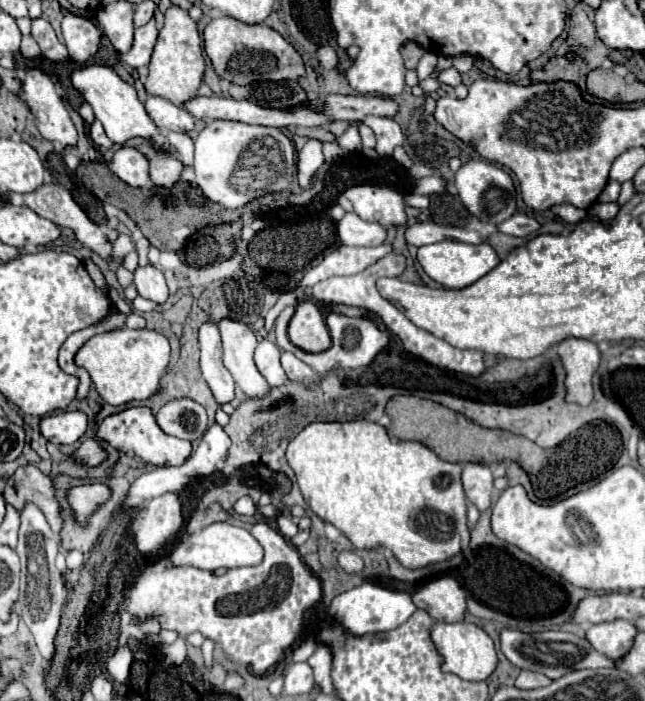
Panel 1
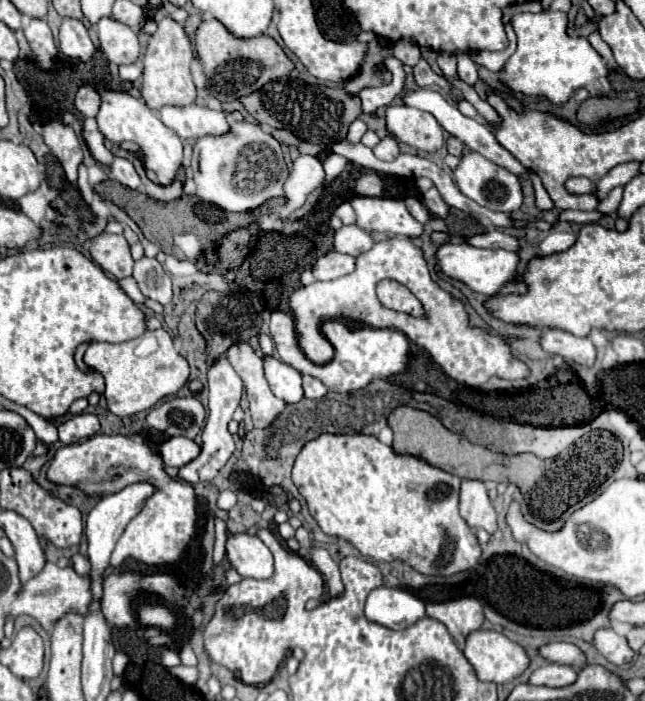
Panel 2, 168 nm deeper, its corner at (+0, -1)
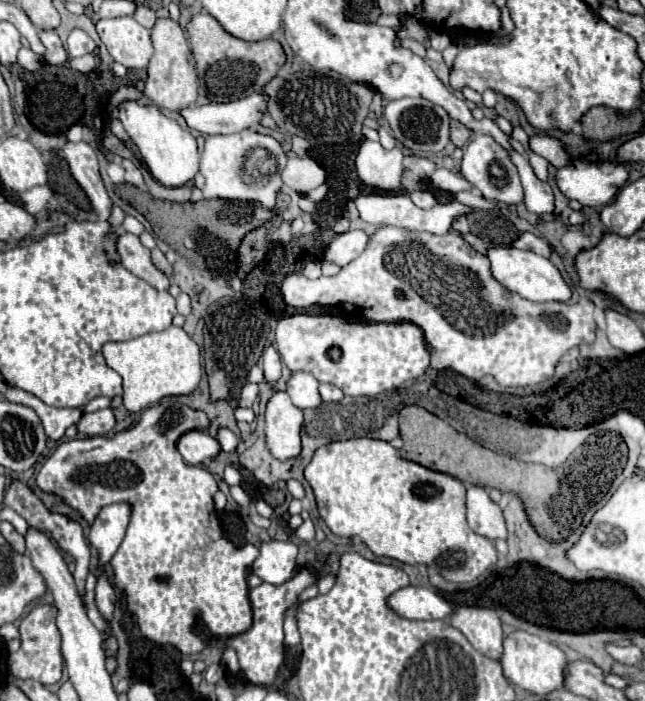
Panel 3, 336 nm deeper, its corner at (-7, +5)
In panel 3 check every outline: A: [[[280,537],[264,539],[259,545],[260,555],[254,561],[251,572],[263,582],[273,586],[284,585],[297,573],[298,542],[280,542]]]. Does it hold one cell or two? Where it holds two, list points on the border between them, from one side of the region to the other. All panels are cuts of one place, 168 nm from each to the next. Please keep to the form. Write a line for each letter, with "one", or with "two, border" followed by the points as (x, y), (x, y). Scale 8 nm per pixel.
A: one

